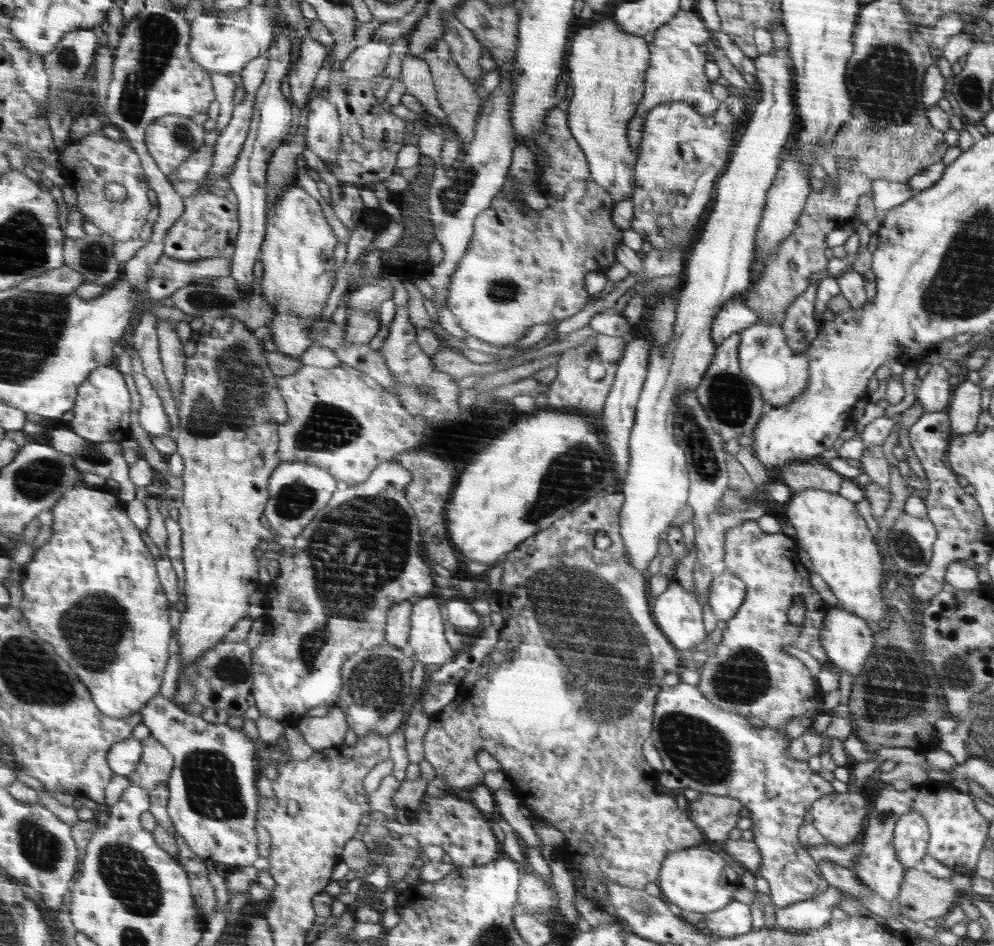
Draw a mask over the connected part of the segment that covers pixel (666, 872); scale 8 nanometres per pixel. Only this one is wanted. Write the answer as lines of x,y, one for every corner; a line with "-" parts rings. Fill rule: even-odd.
699,844
684,850
671,852
663,860
663,866
659,870
658,885
661,888
662,898
668,903
676,904
684,910
692,912
708,913
719,911
731,902
734,891
738,888
730,880
724,878
722,870
726,868
722,850
714,852
708,848
702,848

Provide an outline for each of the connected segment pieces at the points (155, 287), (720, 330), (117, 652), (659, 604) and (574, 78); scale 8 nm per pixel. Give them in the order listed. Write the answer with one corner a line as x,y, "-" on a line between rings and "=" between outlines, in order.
164,255
151,267
147,297
162,301
174,296
181,288
195,282
229,277
233,274
232,258
202,259
201,261
177,260
=
743,298
734,299
723,304
723,308
714,322
716,348
722,343
722,340
728,338
728,336
734,334
734,332
740,332
759,320
758,314
748,308
=
84,481
76,486
75,490
69,491
64,499
52,510
56,523
52,526
54,534
50,542
39,549
38,554
32,564
28,564
23,569
22,587
24,599
19,605
24,615
28,617
32,629
43,636
44,639
54,645
56,651
72,665
74,671
78,673
80,679
91,688
92,696
95,697
96,704
99,705
100,710
108,716
116,718
130,717
134,714
139,714
156,698
160,695
160,688
164,684
164,674
168,668
168,660
170,660
170,640
172,640
172,622
170,622
171,601
166,595
164,583
160,578
158,572
158,565
156,558
152,555
144,538
142,538
142,530
136,527
134,520
129,514
128,505
123,504
120,495
114,496
104,488
98,488
86,484
=
678,582
671,583
665,592
656,596
652,604
652,613
660,628
682,652
706,638
702,624
702,606
696,600
696,588
693,590
690,594
=
614,18
604,19
590,28
578,30
572,37
572,45
567,53
566,73
573,88
573,97
570,98
568,107
572,136
580,143
580,148
583,148
596,184
606,188
616,202
622,202
631,199
635,192
635,164
639,153
631,148
629,129
646,90
647,70
651,66
648,38
624,32
615,24

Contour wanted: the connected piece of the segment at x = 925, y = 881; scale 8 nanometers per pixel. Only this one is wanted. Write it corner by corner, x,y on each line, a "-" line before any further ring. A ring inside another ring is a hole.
910,868
904,871
901,890
895,900
896,907
900,906
902,912
900,916
910,918
915,921
925,921
928,918
939,918
948,914
952,908
954,896
956,896
956,887
959,886
963,891
969,891
972,884
972,874
953,874
949,879
932,876
931,873
920,869

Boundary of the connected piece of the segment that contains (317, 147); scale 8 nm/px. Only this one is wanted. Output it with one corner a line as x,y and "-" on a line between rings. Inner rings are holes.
316,94
308,105
308,123
306,128
307,148
316,153
325,164
334,163
336,155
340,151
340,122
336,105

